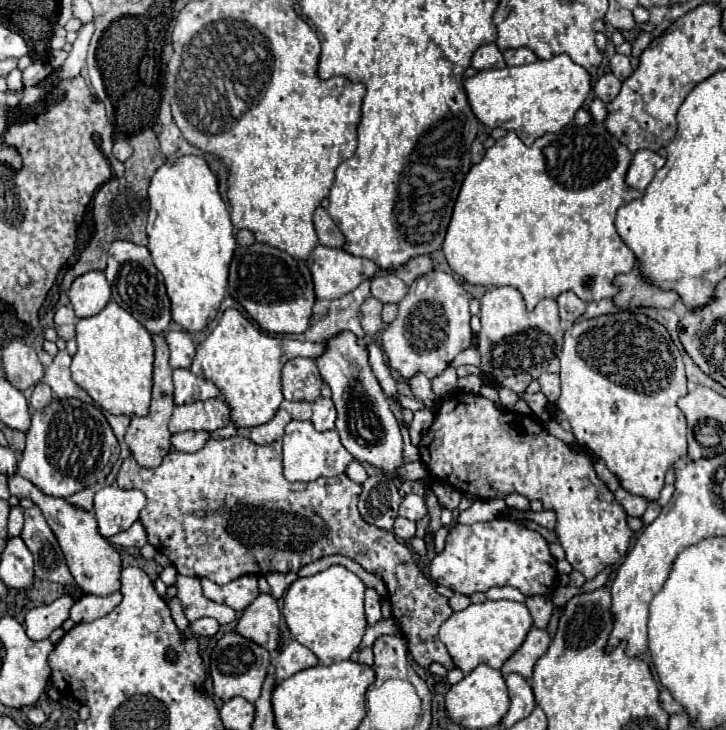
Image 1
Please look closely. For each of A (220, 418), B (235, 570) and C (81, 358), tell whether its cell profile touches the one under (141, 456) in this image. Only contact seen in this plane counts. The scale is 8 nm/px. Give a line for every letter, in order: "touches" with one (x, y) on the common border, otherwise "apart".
A: touches (168, 421)
B: touches (151, 467)
C: touches (152, 380)

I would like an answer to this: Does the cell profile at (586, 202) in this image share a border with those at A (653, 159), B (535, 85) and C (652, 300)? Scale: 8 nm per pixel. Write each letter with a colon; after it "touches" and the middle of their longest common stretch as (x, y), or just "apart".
A: touches (626, 174)
B: touches (537, 137)
C: touches (617, 275)

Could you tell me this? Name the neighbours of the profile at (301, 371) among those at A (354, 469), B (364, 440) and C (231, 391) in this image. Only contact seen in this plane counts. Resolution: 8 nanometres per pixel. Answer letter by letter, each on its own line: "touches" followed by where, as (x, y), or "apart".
A: apart
B: touches (318, 371)
C: touches (282, 368)

